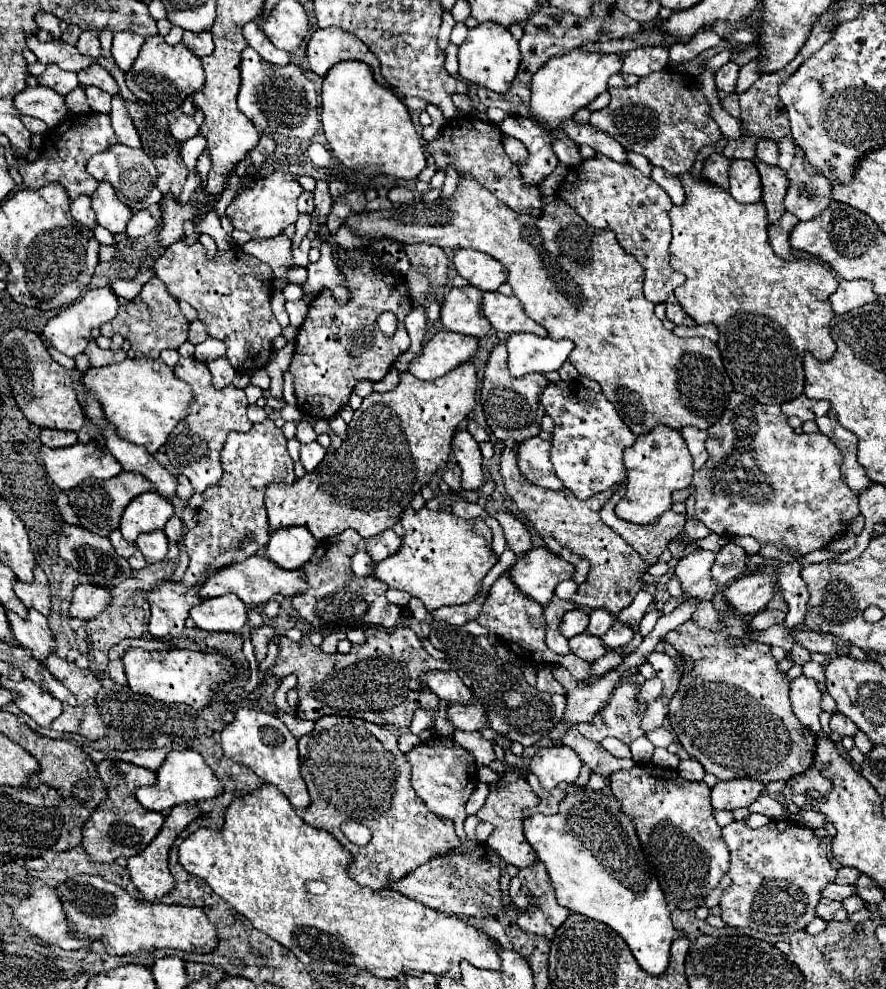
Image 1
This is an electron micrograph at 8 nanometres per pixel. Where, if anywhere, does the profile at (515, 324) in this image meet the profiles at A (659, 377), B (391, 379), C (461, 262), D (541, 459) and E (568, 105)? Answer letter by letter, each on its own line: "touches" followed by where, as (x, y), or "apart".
A: touches (530, 316)
B: apart
C: touches (489, 291)
D: apart
E: apart

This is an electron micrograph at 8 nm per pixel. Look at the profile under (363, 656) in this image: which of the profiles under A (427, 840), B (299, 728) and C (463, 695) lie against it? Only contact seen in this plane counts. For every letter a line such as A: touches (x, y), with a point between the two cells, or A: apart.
A: touches (354, 716)
B: touches (305, 719)
C: touches (430, 690)

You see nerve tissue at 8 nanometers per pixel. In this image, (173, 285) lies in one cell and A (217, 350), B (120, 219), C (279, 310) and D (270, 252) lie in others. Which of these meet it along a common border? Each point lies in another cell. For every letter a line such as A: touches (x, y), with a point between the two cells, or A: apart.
A: touches (220, 341)
B: apart
C: touches (273, 312)
D: touches (262, 262)

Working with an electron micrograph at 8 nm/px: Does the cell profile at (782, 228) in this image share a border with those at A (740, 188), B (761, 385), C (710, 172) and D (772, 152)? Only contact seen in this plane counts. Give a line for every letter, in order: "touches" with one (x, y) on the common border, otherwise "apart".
A: apart
B: touches (774, 251)
C: apart
D: apart

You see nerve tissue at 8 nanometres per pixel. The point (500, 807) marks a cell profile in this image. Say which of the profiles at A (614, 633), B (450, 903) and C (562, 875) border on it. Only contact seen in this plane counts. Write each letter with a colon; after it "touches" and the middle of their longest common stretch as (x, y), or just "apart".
A: apart
B: touches (493, 850)
C: touches (528, 841)

